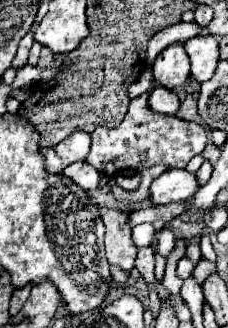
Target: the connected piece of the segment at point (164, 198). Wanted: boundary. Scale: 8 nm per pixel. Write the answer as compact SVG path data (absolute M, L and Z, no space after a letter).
M171 169L157 177L149 187L149 201L153 205L167 205L171 201L187 201L199 189L193 173L185 169Z

